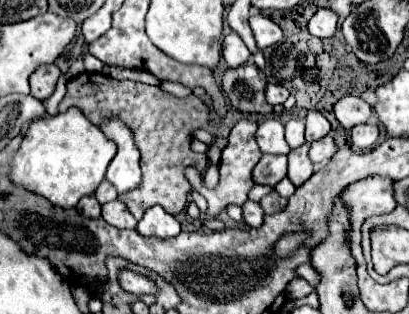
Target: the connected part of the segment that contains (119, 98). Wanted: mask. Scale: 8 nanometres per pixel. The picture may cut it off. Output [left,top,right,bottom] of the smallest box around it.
[59,72,217,220]

